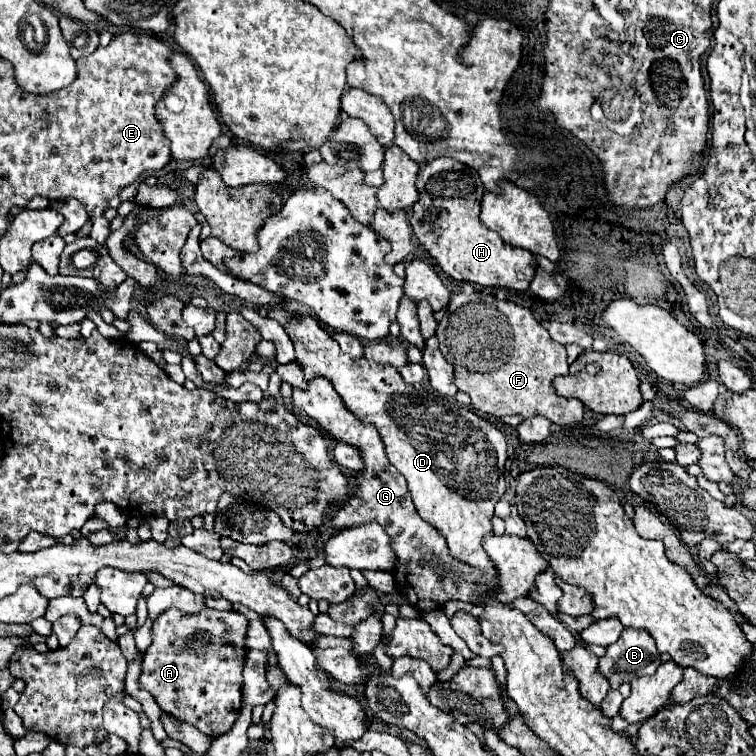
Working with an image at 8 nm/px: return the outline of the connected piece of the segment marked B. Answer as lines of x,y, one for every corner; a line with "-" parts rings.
625,628
621,638
611,644
599,660
599,670
611,688
619,688
623,682
653,674
659,664
659,652
651,634
647,634
647,630

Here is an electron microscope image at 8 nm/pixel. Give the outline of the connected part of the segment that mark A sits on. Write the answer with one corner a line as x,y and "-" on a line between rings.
165,610
151,628
151,646
143,658
139,684
151,692
163,712
195,726
207,736
225,734
241,708
241,670
245,664
247,618
235,610
209,610
181,614

